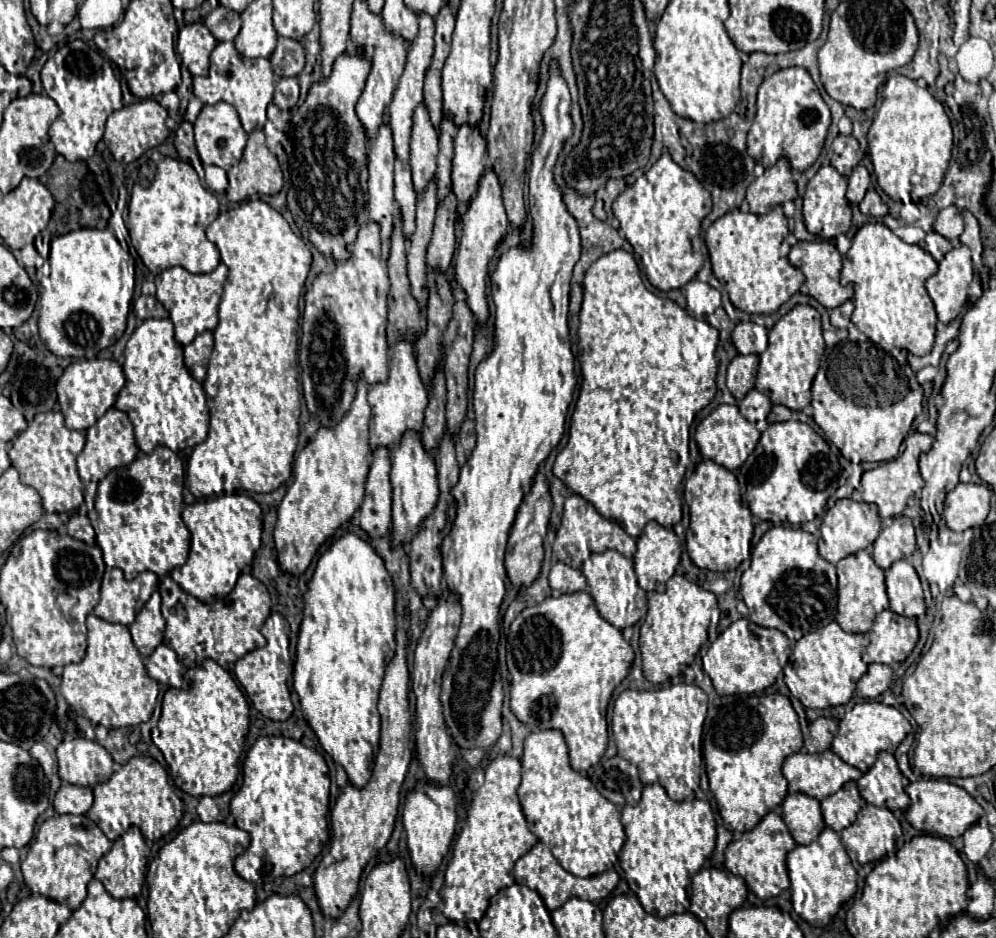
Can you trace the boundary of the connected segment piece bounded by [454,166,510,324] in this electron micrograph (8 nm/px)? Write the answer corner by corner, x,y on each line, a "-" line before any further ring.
486,166
480,184
478,184
478,192
476,196
472,196
466,214
462,216
462,238
460,238
460,246
458,246
458,254
454,260
454,274
456,280
460,282
460,286
464,288
464,292
468,294
468,306
474,312
476,320
482,324
488,318
488,304
486,304
486,278
488,278
488,262
496,252
498,242
504,238
506,230
508,230
508,218
506,218
506,210
504,210
504,202
502,202
502,190
498,184
496,174
492,172
492,168

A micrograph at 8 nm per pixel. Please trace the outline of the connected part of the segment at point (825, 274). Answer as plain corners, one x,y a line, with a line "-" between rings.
816,240
816,242
798,242
792,246
788,260
792,266
796,266
798,270
804,272
806,276
806,286
810,296
814,296
822,306
826,308
836,308
840,304
844,304
846,300
850,300
854,296
852,288
842,288
840,284
840,268
842,268
842,256
836,250
834,242
828,240

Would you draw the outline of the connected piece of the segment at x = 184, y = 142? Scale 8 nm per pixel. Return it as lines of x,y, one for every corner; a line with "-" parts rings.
190,122
180,123
176,130
176,138
174,138
174,146
178,150
178,155
181,160
189,162
196,170
201,183
205,183
205,172
203,164
198,155
196,144
194,142
194,132
192,132
192,124

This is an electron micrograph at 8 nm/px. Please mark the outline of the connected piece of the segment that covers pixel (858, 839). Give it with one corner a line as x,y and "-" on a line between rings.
864,804
858,812
858,818
840,832
842,836
842,844
848,852
848,856
860,864
868,864
868,862
878,862
884,856
887,856
896,848
897,835
902,836
902,828
900,822
888,808
878,808
872,804

